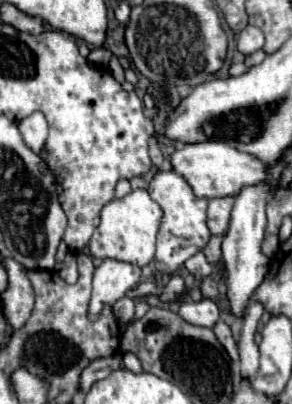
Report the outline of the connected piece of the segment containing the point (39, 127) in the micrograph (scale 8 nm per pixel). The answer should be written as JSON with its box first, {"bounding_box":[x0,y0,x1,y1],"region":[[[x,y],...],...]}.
{"bounding_box":[18,112,48,154],"region":[[[34,112],[34,114],[30,114],[28,118],[20,120],[20,122],[18,122],[18,130],[20,130],[24,142],[26,142],[32,150],[36,150],[36,154],[40,154],[40,150],[44,148],[46,136],[48,136],[48,122],[46,122],[44,114]]]}

